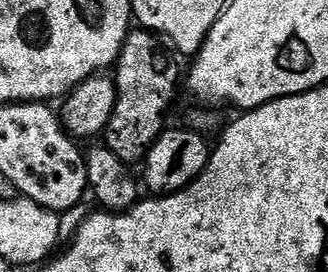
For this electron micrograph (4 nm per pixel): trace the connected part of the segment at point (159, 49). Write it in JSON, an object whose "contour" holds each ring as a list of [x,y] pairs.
{"contour":[[[145,29],[131,30],[126,36],[124,45],[118,54],[118,62],[112,68],[112,78],[118,96],[116,97],[116,109],[112,109],[112,117],[108,121],[104,132],[104,146],[109,149],[120,161],[127,165],[141,164],[147,153],[152,149],[152,145],[167,130],[166,114],[170,111],[170,106],[174,103],[174,94],[180,87],[180,75],[178,79],[179,56],[172,50],[171,44],[167,43],[161,35],[154,34],[153,31]]]}

